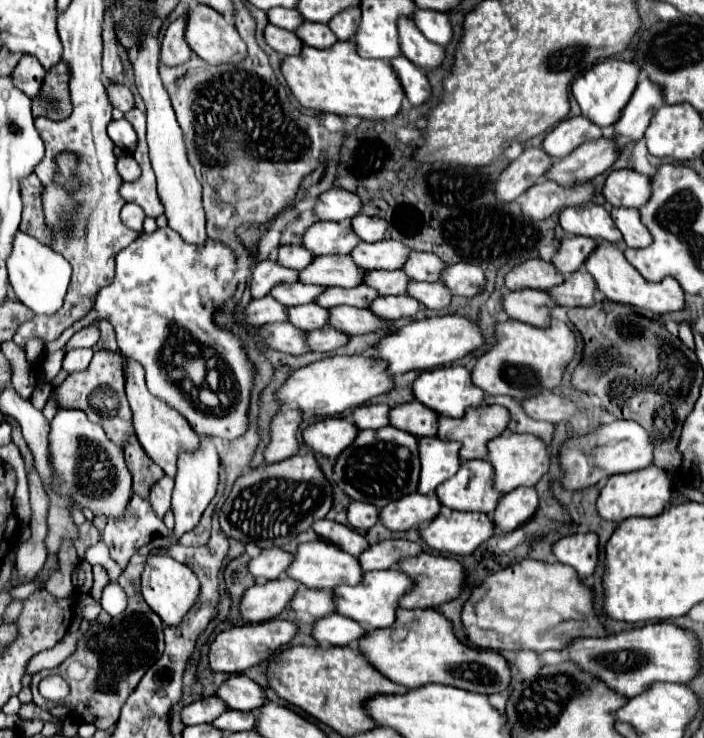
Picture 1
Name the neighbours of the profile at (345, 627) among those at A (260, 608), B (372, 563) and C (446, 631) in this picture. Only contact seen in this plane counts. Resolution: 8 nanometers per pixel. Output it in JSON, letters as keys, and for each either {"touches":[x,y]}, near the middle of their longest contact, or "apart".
{"A":"apart","B":"apart","C":{"touches":[361,638]}}

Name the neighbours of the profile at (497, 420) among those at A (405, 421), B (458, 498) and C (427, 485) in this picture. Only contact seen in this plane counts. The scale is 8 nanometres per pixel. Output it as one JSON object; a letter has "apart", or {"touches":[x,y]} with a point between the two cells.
{"A":{"touches":[438,426]},"B":{"touches":[474,458]},"C":{"touches":[453,440]}}

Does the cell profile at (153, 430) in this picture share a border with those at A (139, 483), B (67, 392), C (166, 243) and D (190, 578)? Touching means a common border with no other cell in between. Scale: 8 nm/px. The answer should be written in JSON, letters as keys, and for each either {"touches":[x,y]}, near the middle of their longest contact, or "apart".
{"A":{"touches":[148,455]},"B":{"touches":[127,398]},"C":{"touches":[163,400]},"D":"apart"}

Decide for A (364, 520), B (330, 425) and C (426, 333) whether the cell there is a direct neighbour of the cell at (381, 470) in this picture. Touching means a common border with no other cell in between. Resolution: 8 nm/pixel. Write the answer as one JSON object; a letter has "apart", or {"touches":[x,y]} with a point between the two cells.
{"A":{"touches":[367,502]},"B":{"touches":[348,445]},"C":"apart"}

